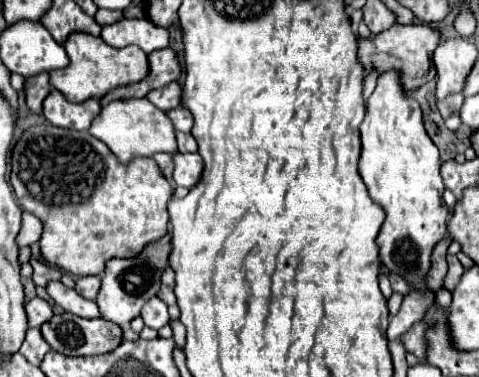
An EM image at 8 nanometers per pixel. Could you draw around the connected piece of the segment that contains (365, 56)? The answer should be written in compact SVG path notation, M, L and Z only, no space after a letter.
M394 24L382 34L376 34L370 38L362 38L362 36L356 36L356 38L358 38L358 62L362 64L366 72L370 72L372 68L376 68L378 74L396 70L402 78L400 82L406 92L412 92L434 78L434 64L430 64L430 54L442 42L440 34L434 28L424 26L424 24L422 26Z

